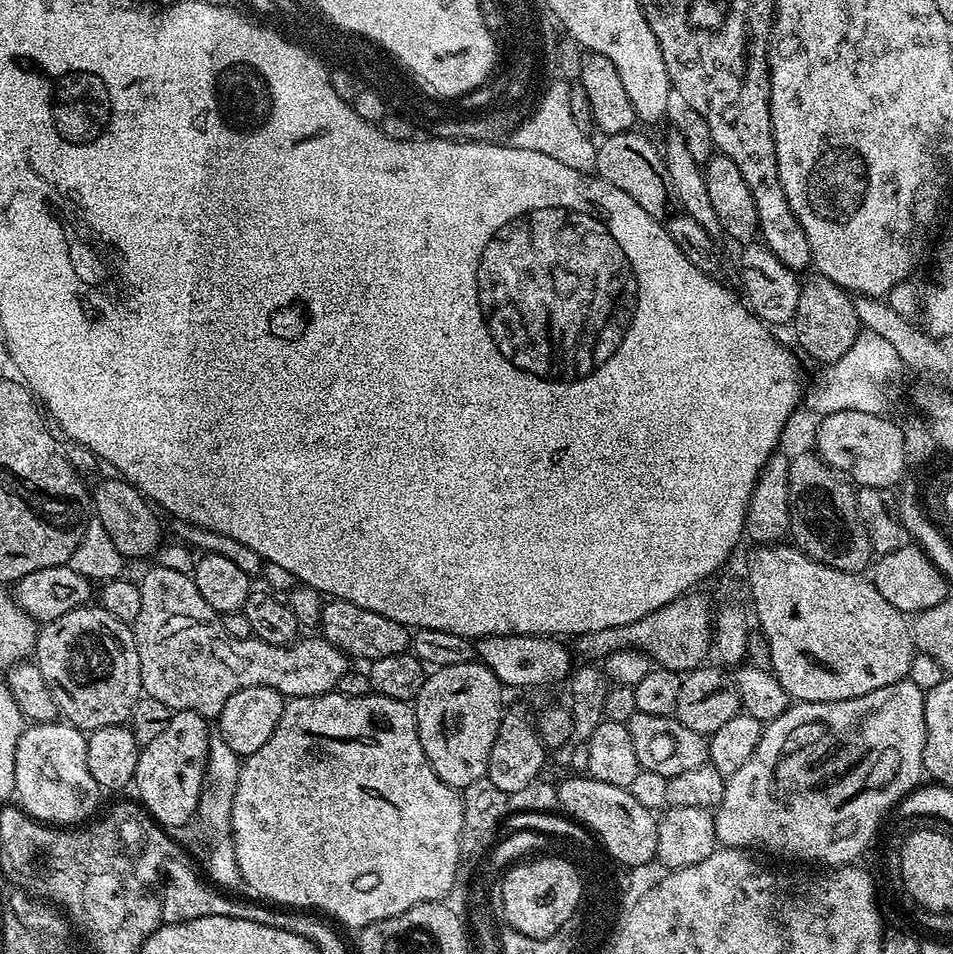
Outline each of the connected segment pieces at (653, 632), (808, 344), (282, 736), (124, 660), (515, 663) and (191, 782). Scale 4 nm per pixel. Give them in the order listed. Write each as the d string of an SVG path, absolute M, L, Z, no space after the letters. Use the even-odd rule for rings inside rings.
M700 590L685 592L674 602L646 614L646 618L638 618L638 622L606 630L590 630L575 637L574 652L577 657L585 656L588 660L603 662L615 651L636 648L644 652L655 667L687 674L707 661L704 659L713 647L713 617L713 605L708 605L707 598Z
M819 274L808 275L803 277L798 294L798 310L794 321L796 340L800 343L801 353L804 351L810 359L817 360L820 363L818 365L827 366L838 362L858 338L861 332L860 319L849 293L830 282L830 278Z
M333 690L321 696L291 697L285 703L282 718L278 718L278 726L274 726L274 734L270 734L270 738L266 738L266 743L254 750L254 754L243 757L232 799L230 835L240 879L257 892L255 895L261 901L287 906L292 910L315 910L331 918L337 925L345 924L348 928L359 930L379 920L394 918L419 904L431 900L443 901L448 896L449 881L452 879L450 870L456 864L456 831L460 831L463 826L464 797L457 789L442 782L438 774L434 774L418 738L413 705L407 700L395 700L375 694L350 698Z
M99 606L75 608L62 614L62 618L54 618L43 625L36 634L34 662L54 698L57 713L67 723L81 730L124 724L132 713L134 702L142 695L136 633L129 625L118 622L118 618L106 614L106 610Z
M510 634L509 636L481 636L475 641L479 663L492 669L492 673L500 680L501 685L512 688L524 688L529 684L532 688L540 688L543 684L556 684L559 680L567 681L573 671L573 653L567 643L551 636L527 636L526 634Z
M173 711L170 722L166 722L166 730L141 747L134 781L135 795L165 829L180 828L191 816L193 819L197 815L204 777L208 774L208 724L209 721L196 712Z

